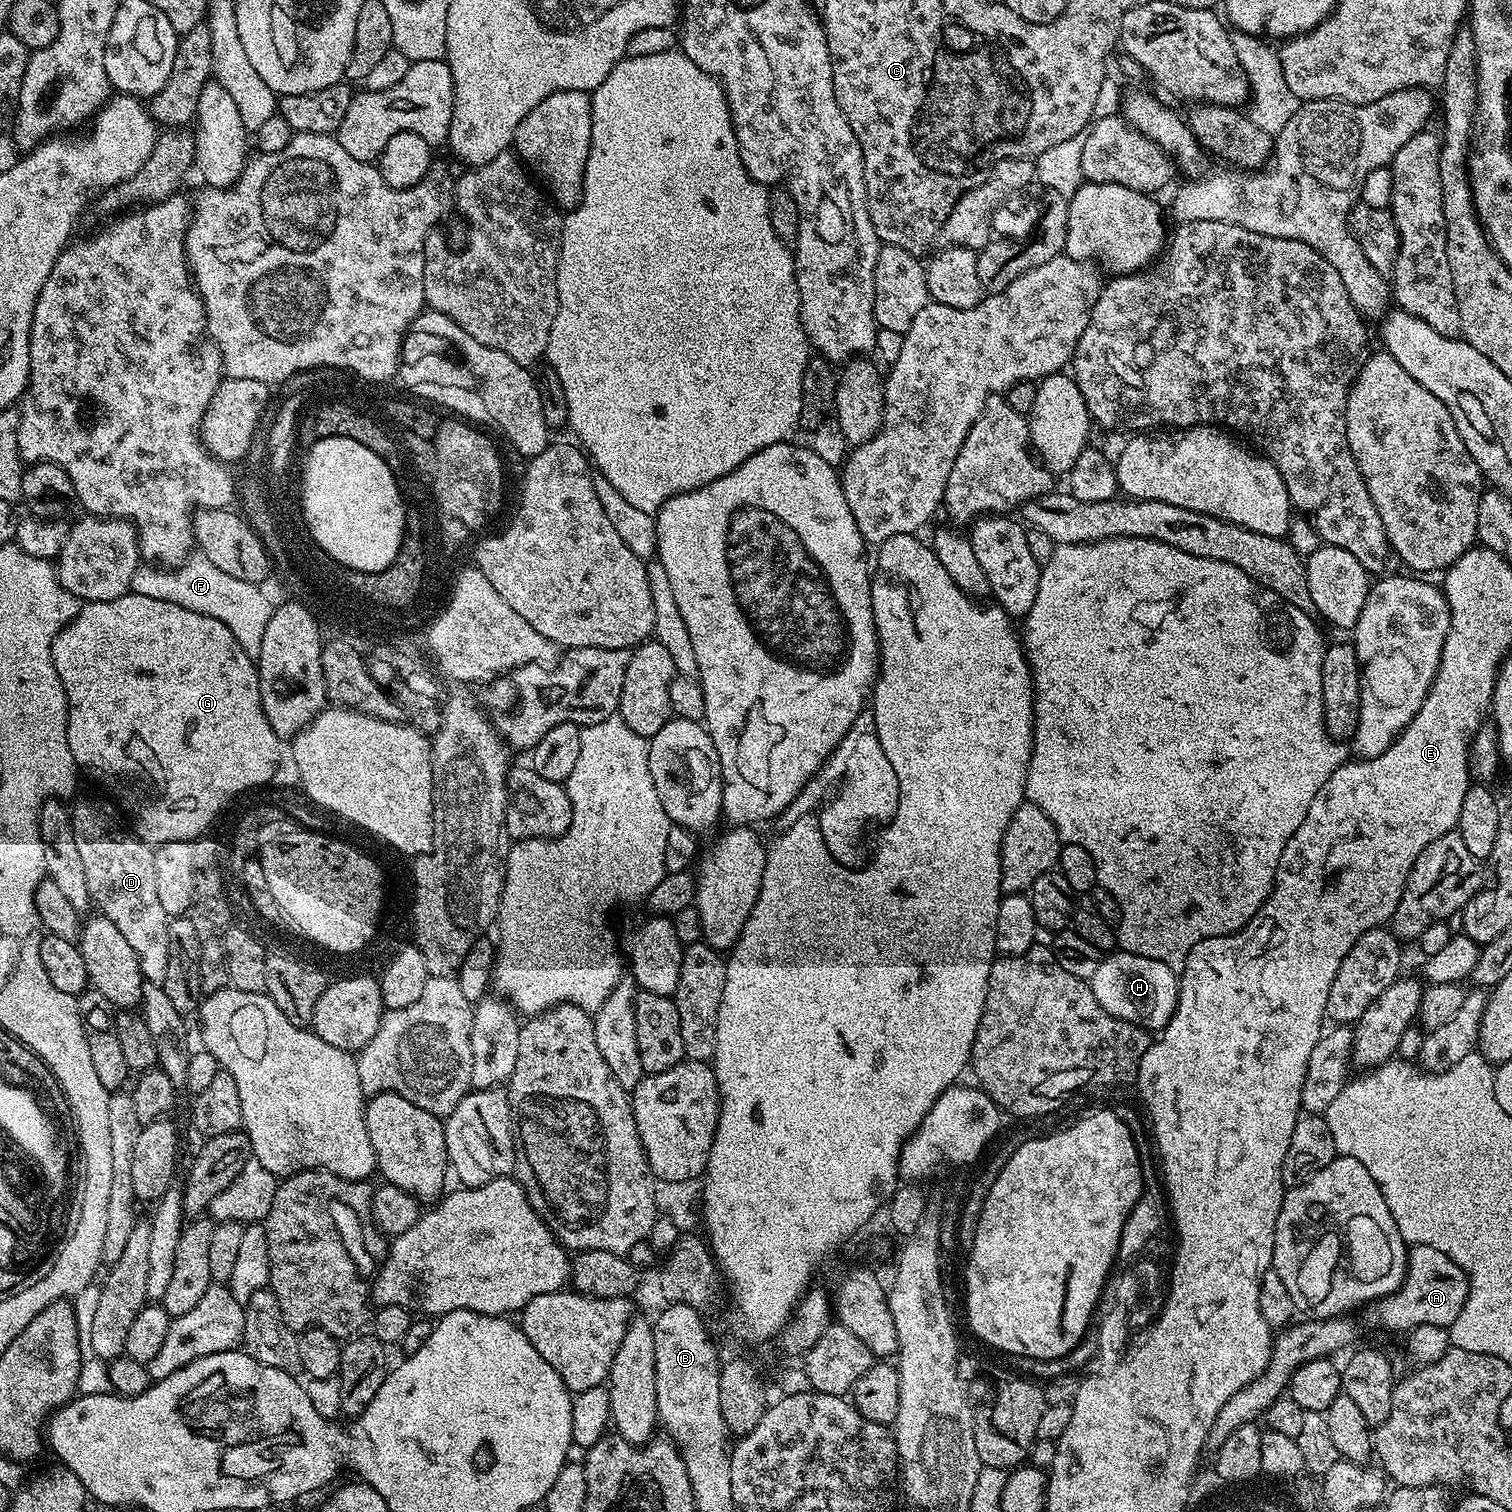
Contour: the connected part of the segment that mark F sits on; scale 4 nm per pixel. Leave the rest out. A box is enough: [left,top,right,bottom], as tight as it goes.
[131,554,274,658]

